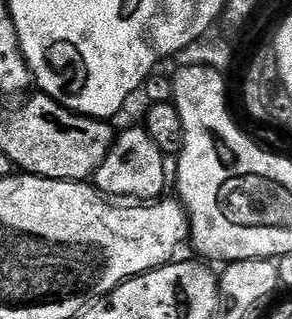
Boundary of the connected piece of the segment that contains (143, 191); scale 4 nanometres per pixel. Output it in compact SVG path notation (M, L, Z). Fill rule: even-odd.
M146 128L127 129L116 136L105 163L96 171L93 184L100 193L112 199L134 199L139 203L151 203L164 196L163 188L169 181L169 169L165 154L152 143Z

